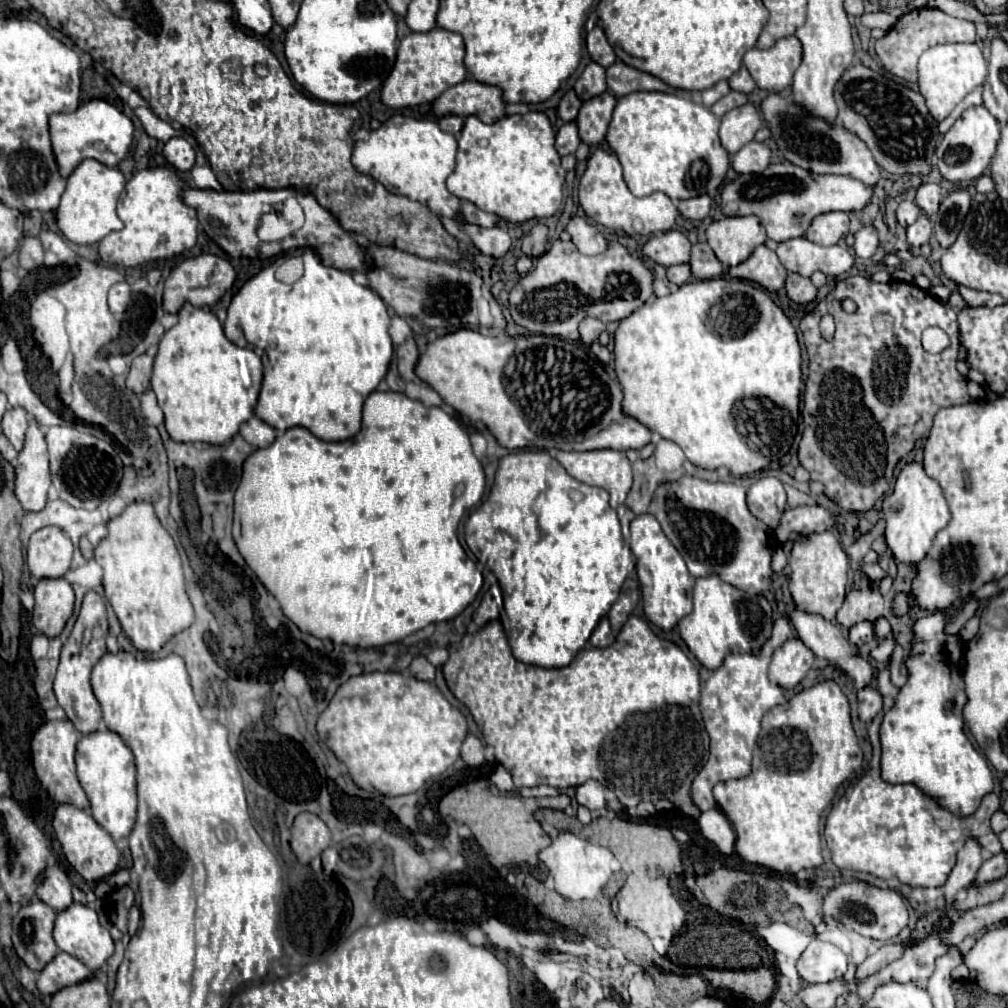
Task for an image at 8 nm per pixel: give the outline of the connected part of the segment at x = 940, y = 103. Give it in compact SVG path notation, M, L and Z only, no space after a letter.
M941 44L933 46L919 58L919 92L925 96L927 106L937 118L945 120L951 110L979 84L985 82L987 62L977 44Z

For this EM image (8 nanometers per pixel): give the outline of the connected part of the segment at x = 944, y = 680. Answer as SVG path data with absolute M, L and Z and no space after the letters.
M935 612L915 622L911 658L907 660L909 680L901 688L895 708L885 714L881 724L881 748L883 748L881 776L885 778L885 782L891 782L891 784L913 782L915 786L921 786L925 794L933 794L933 798L941 798L941 802L945 802L945 806L949 806L953 814L973 814L981 798L993 790L995 780L993 780L991 766L973 748L973 744L963 732L961 710L967 702L967 696L965 696L965 684L961 678L961 666L947 666L947 664L959 664L963 658L965 646L959 636L949 636L943 632L945 622L947 622L945 612Z

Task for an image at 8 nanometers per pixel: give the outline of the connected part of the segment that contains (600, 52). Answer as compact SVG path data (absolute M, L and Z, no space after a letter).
M595 26L595 28L587 34L585 42L587 42L587 50L589 50L591 58L593 58L597 64L601 64L601 66L607 68L607 66L611 66L611 64L615 62L615 52L613 52L611 44L607 42L605 32L603 32L601 26Z

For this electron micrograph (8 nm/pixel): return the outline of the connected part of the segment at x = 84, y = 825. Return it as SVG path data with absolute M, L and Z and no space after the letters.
M59 804L53 816L53 828L55 828L57 840L61 842L65 858L87 882L97 882L117 870L121 852L115 846L109 832L103 826L99 826L87 810L75 808L71 804Z

